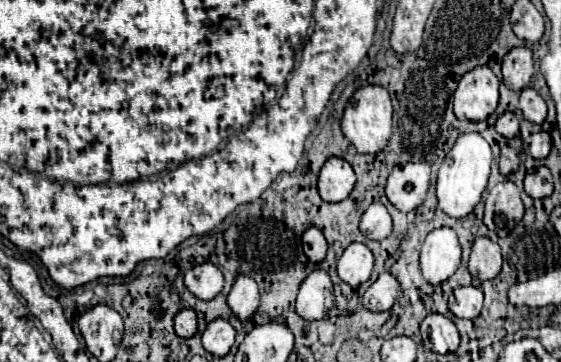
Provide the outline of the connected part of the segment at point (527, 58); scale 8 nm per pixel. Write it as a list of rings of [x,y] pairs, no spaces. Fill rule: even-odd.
[[[526,45],[510,49],[510,53],[506,53],[506,57],[502,59],[504,85],[512,91],[522,91],[524,87],[528,87],[532,73],[534,73],[534,59],[532,51]]]

